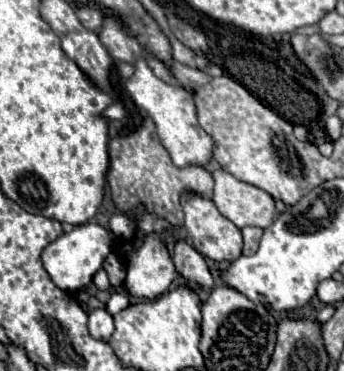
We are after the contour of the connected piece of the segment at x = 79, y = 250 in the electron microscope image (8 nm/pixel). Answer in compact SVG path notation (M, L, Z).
M84 223L46 245L46 249L42 251L42 265L58 289L66 293L76 293L84 289L88 283L92 283L92 277L102 267L104 257L112 251L112 243L112 231L106 231L96 223Z

